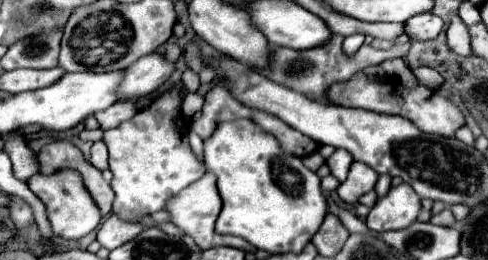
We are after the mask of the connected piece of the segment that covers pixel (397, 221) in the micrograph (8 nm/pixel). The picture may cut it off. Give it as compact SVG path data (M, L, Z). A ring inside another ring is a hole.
M401 183L391 187L385 197L379 197L367 215L367 227L373 231L397 231L409 227L421 211L419 195L407 185Z

